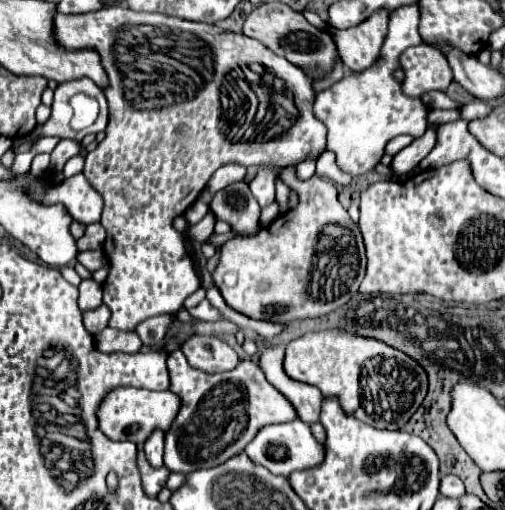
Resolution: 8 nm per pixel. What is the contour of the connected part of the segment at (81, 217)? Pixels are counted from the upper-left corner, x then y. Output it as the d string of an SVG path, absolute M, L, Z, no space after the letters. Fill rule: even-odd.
M84 173L68 177L60 185L46 185L34 177L34 185L28 185L36 201L46 201L46 205L62 203L74 221L84 225L100 221L102 215L102 197L86 181Z

